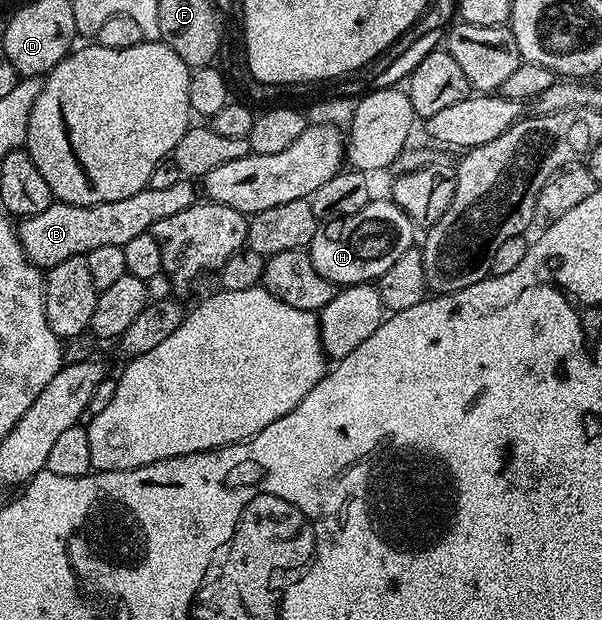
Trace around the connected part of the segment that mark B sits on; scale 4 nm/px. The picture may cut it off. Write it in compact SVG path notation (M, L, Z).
M182 180L171 188L146 188L142 192L134 192L134 196L126 196L126 200L110 200L106 204L93 206L75 206L53 201L52 206L46 208L46 212L38 212L38 216L30 216L19 223L18 233L24 255L36 266L47 268L62 264L62 260L70 260L70 256L86 256L94 248L102 248L102 244L123 247L129 240L134 240L134 236L149 233L152 226L158 224L158 220L166 220L166 216L175 216L176 213L194 205L198 200L198 190L192 186L195 185L191 181Z

